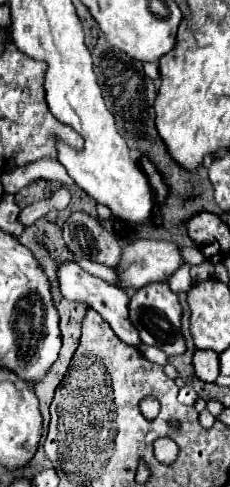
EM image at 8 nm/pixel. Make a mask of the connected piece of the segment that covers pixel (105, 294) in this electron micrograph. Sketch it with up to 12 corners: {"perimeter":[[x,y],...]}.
{"perimeter":[[76,263],[58,269],[60,291],[108,321],[122,343],[140,347],[130,297]]}

